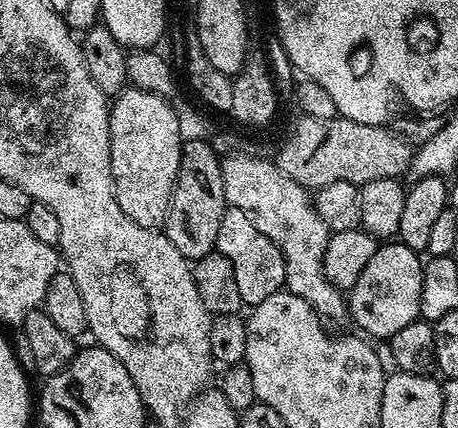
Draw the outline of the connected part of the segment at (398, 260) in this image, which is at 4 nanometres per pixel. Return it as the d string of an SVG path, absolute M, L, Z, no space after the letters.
M390 240L379 245L372 260L368 260L364 272L360 272L360 280L356 280L356 284L348 292L349 321L354 321L363 330L359 330L363 335L374 340L389 340L392 336L396 336L396 332L400 332L400 328L419 321L423 265L424 262L419 251L408 248L402 242Z

